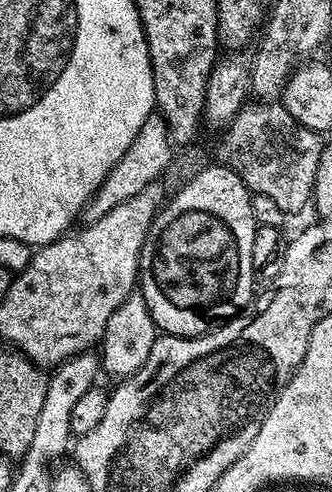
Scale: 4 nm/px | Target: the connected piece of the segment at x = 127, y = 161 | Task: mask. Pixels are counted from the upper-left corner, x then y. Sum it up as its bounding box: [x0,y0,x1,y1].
[84,111,176,222]

